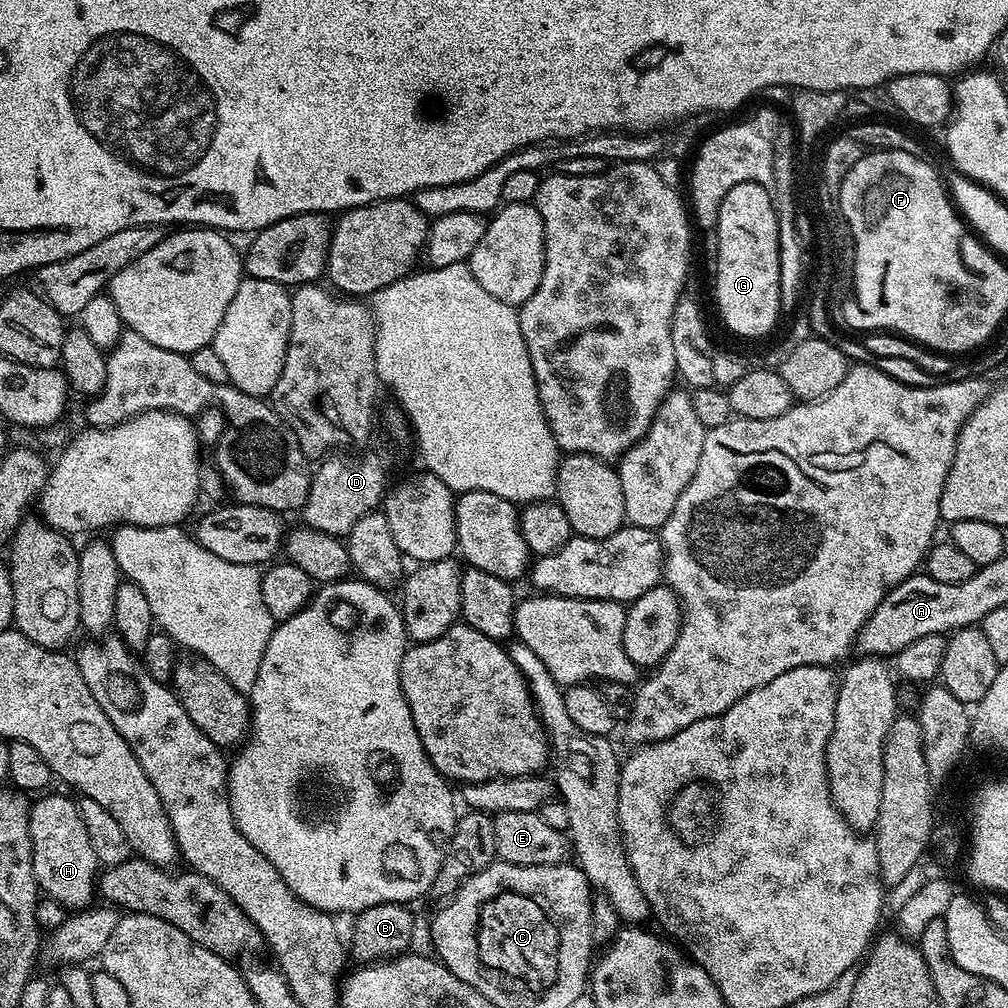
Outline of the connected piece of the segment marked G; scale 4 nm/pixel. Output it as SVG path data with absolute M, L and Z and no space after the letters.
M742 182L724 196L714 229L716 235L716 308L736 336L764 336L782 316L780 311L780 236L773 193L765 185Z

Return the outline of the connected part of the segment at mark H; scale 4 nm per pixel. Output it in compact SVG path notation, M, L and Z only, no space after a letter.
M44 794L39 797L40 800L31 805L28 809L30 814L30 838L32 839L32 861L34 862L34 874L36 875L36 883L38 885L39 891L44 892L52 900L57 900L60 904L65 904L66 907L72 908L68 910L84 910L93 903L92 895L95 897L98 892L98 861L96 855L94 854L94 846L90 846L90 834L86 834L86 826L82 822L80 817L80 809L78 807L77 801L75 799L71 800L68 794Z

